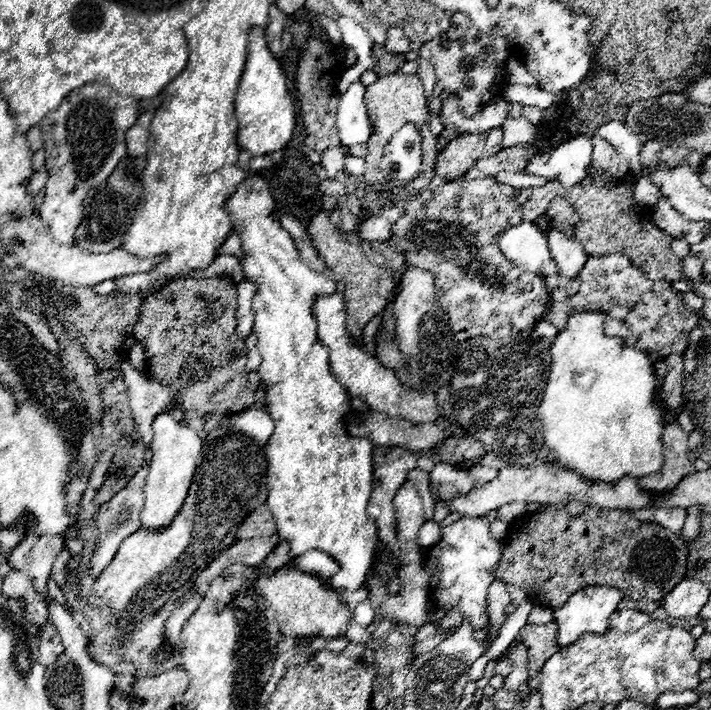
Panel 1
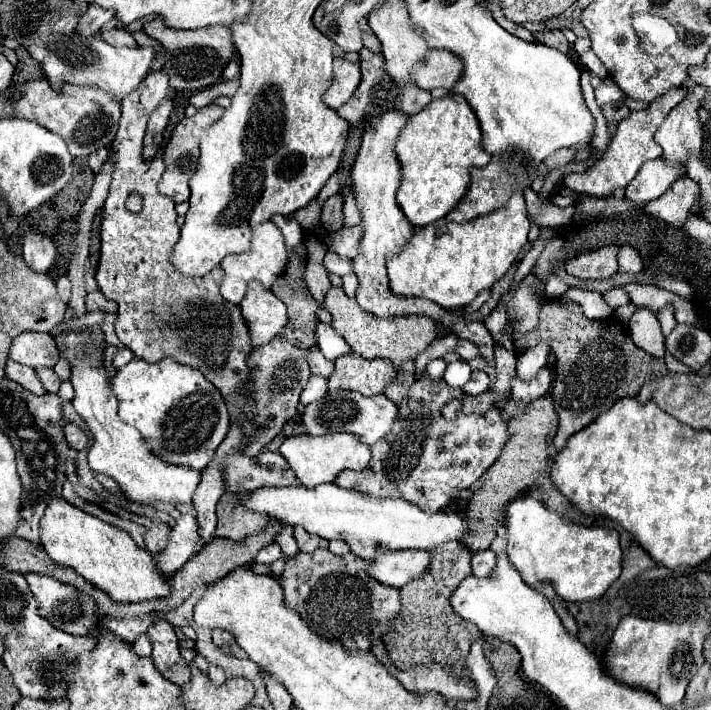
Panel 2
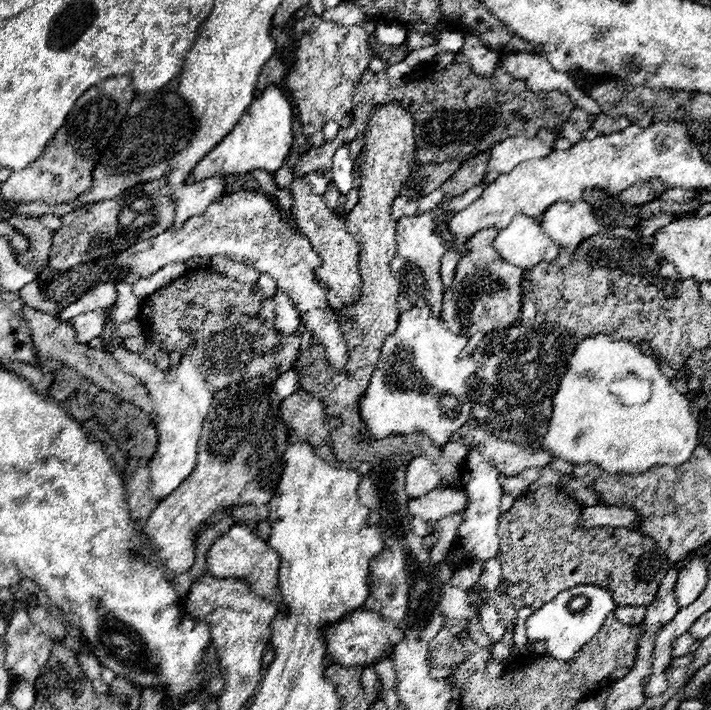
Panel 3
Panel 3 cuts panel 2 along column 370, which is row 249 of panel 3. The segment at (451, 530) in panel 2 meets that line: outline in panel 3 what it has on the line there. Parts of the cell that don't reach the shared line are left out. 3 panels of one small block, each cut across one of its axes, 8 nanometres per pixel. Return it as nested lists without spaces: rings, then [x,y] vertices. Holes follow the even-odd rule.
[[[524,214],[514,216],[514,220],[496,236],[494,248],[506,262],[522,270],[540,262],[552,262],[560,254],[560,248],[544,236],[540,224]]]

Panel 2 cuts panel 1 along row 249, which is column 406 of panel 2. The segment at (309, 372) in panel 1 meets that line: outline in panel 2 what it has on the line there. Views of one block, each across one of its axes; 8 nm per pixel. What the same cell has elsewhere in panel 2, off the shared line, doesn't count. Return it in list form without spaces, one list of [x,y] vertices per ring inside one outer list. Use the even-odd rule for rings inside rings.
[[[516,190],[504,208],[468,222],[436,220],[416,230],[402,252],[386,260],[390,290],[396,296],[428,298],[446,310],[468,306],[482,290],[492,288],[510,270],[518,252],[528,242],[528,232],[530,220],[522,190]]]

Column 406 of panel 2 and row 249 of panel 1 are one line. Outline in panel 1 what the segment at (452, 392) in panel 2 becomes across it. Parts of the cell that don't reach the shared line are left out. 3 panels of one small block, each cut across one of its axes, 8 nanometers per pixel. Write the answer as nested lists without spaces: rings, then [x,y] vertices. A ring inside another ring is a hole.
[[[478,178],[470,182],[452,180],[438,188],[426,188],[416,200],[408,200],[404,214],[394,222],[388,244],[404,254],[406,264],[434,272],[434,288],[440,308],[450,320],[450,328],[456,340],[468,340],[474,336],[488,338],[512,338],[522,330],[532,328],[550,308],[550,296],[540,276],[518,270],[500,250],[500,236],[522,222],[522,206],[518,202],[518,190],[510,184],[500,184],[496,178]]]

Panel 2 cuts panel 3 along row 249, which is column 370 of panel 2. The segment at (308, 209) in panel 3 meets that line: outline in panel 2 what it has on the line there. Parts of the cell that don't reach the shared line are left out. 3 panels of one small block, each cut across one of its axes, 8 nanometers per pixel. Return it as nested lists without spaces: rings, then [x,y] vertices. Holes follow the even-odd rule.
[[[332,286],[322,304],[332,314],[334,330],[350,344],[352,352],[362,358],[388,358],[400,368],[404,362],[414,360],[420,352],[428,348],[432,340],[436,340],[436,326],[434,320],[428,316],[394,316],[394,318],[378,318],[374,314],[364,312],[356,298],[344,294],[342,288]]]

